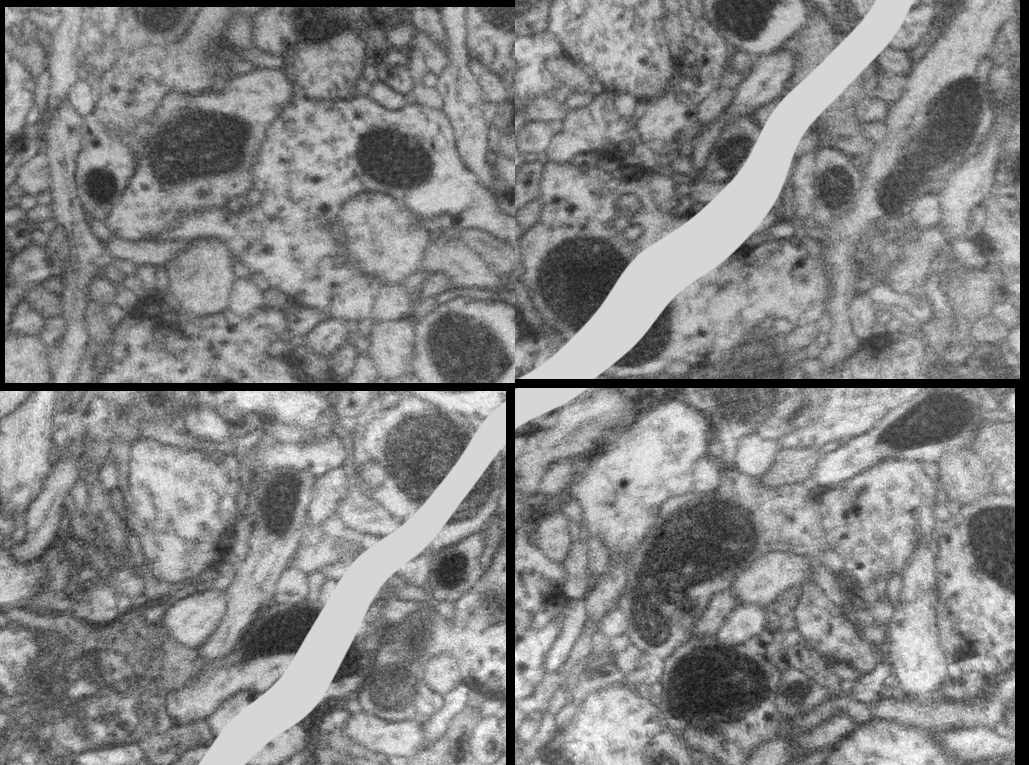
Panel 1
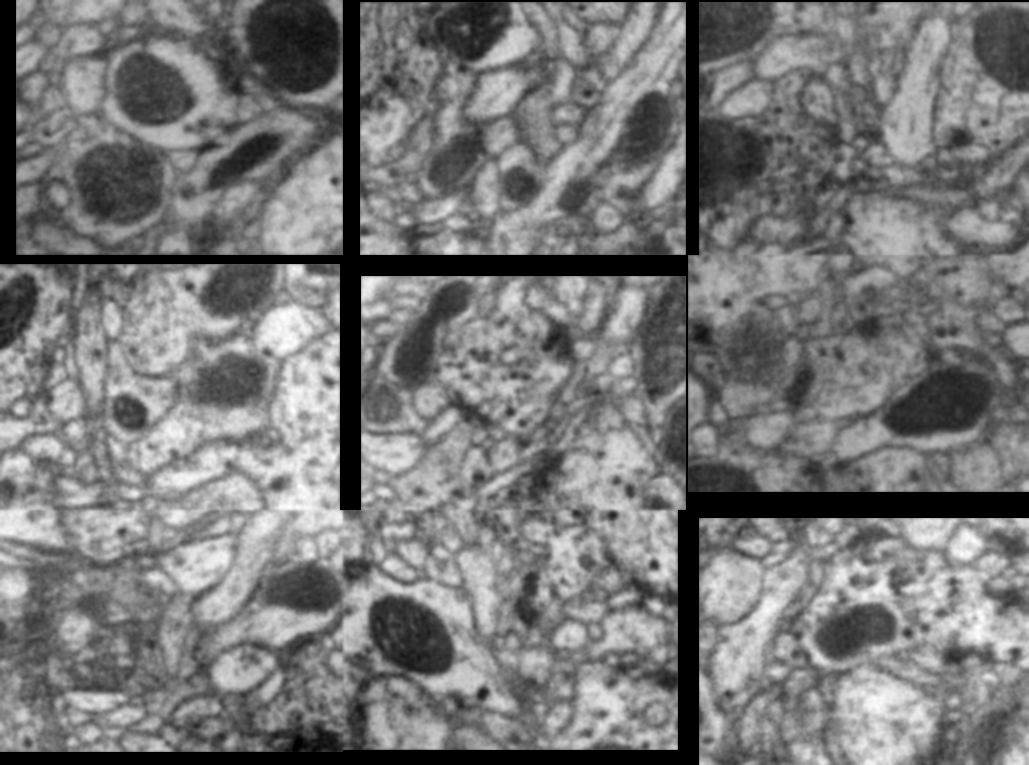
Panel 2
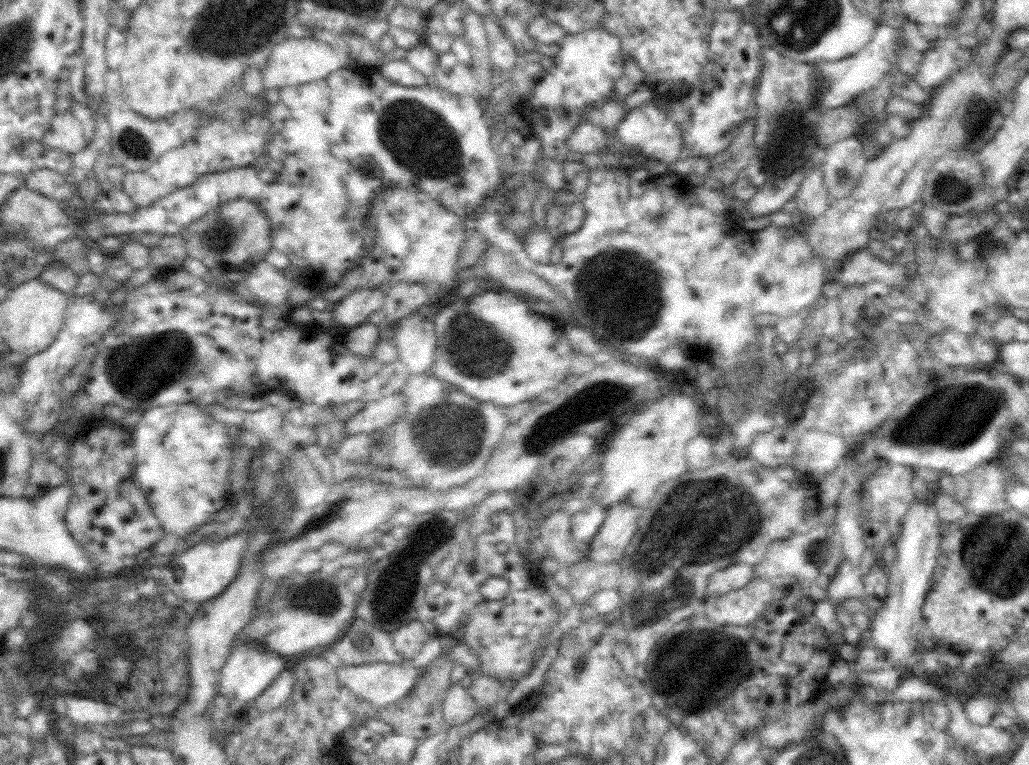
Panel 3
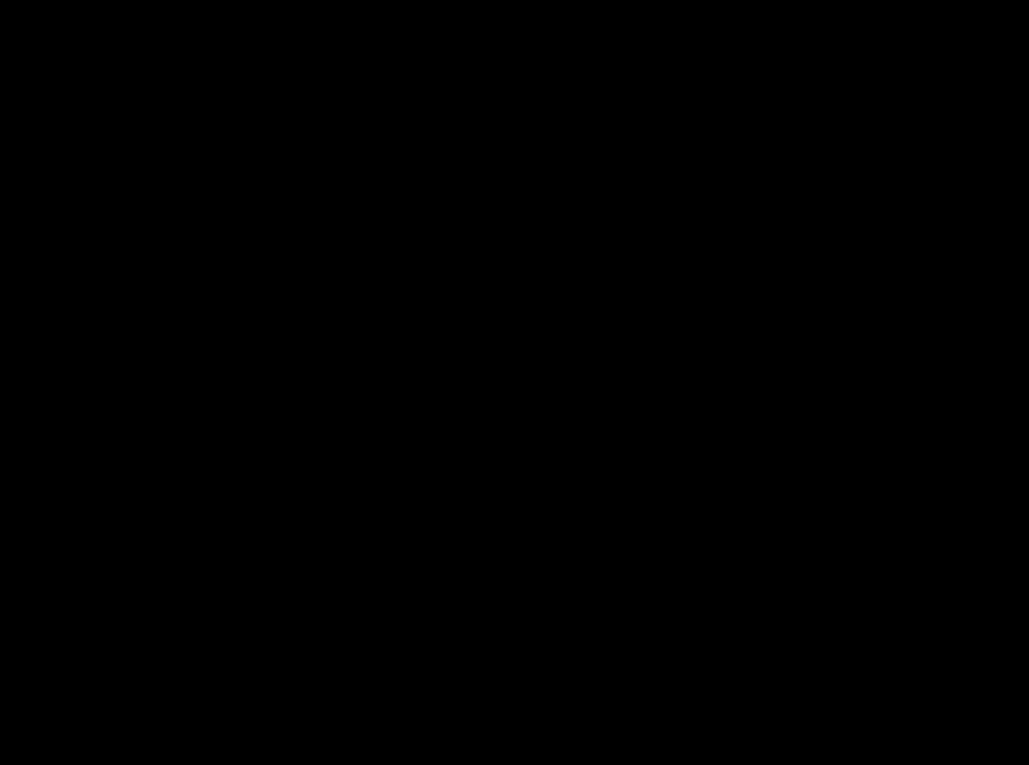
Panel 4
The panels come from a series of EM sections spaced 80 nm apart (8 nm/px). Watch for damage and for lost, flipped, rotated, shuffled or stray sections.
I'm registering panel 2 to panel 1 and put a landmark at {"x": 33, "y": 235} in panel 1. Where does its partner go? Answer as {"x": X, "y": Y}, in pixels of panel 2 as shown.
{"x": 60, "y": 468}

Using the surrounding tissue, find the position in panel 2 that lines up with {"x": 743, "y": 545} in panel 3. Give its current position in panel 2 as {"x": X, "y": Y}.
{"x": 756, "y": 36}

